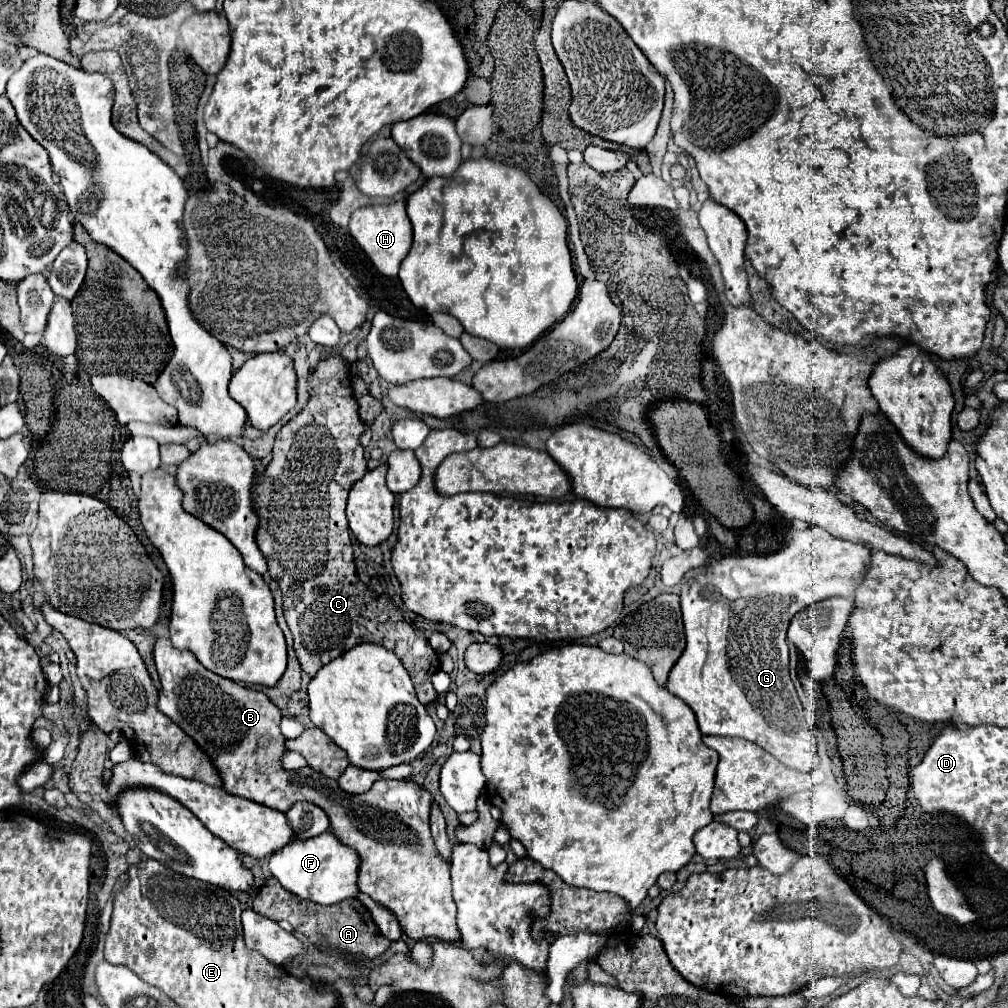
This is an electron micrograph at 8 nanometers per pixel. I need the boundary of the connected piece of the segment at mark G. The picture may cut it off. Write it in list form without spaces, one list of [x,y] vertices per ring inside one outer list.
[[[809,526],[805,530],[795,532],[795,538],[791,538],[791,544],[787,544],[783,550],[769,554],[769,556],[725,556],[719,560],[713,560],[703,572],[699,572],[695,578],[687,580],[681,586],[681,610],[683,610],[683,622],[685,622],[685,636],[687,636],[687,648],[683,652],[683,656],[677,660],[677,664],[673,666],[671,674],[669,674],[669,682],[667,682],[667,690],[675,696],[679,696],[697,716],[699,722],[699,730],[703,734],[711,734],[711,736],[737,736],[749,742],[755,742],[757,746],[761,746],[765,752],[773,754],[783,766],[799,770],[799,772],[811,772],[817,764],[819,764],[819,756],[817,756],[817,744],[815,738],[809,732],[809,726],[805,722],[803,716],[803,704],[795,692],[795,686],[789,678],[789,648],[787,648],[787,626],[791,622],[791,618],[801,610],[807,608],[819,600],[825,598],[833,598],[833,596],[843,596],[853,600],[855,598],[855,588],[863,582],[863,576],[867,574],[871,564],[871,550],[863,544],[853,544],[841,538],[833,538],[829,532],[825,532],[819,526]]]

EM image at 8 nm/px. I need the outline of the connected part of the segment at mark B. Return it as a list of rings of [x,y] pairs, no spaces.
[[[159,638],[155,644],[155,664],[161,678],[161,692],[159,692],[159,710],[175,720],[205,752],[211,756],[213,764],[221,772],[223,788],[229,794],[249,798],[257,804],[265,804],[267,808],[287,812],[295,802],[311,802],[329,816],[331,826],[337,826],[337,838],[355,848],[361,858],[359,868],[359,890],[369,894],[375,902],[389,908],[399,924],[401,930],[411,940],[421,938],[439,938],[443,942],[457,944],[461,942],[459,928],[455,922],[455,900],[451,896],[451,878],[449,878],[449,862],[439,860],[439,852],[435,852],[435,844],[429,830],[429,806],[431,794],[415,784],[413,780],[385,780],[379,778],[371,790],[365,794],[345,794],[335,780],[315,772],[313,768],[305,766],[295,772],[287,772],[281,768],[281,756],[285,754],[285,738],[281,736],[279,722],[281,712],[279,708],[257,690],[249,690],[237,682],[221,678],[207,668],[203,668],[191,652],[181,652],[171,646],[167,638]]]

